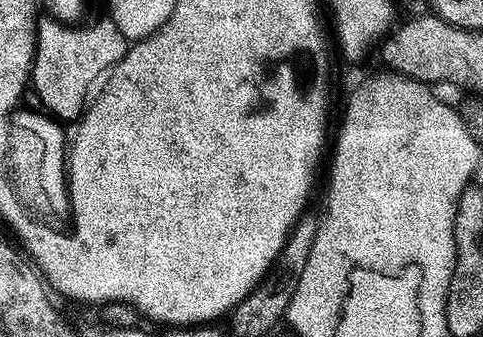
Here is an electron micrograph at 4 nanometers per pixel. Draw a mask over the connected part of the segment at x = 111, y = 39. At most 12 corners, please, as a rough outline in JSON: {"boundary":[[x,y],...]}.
{"boundary":[[109,17],[36,25],[31,88],[72,118],[123,35]]}

